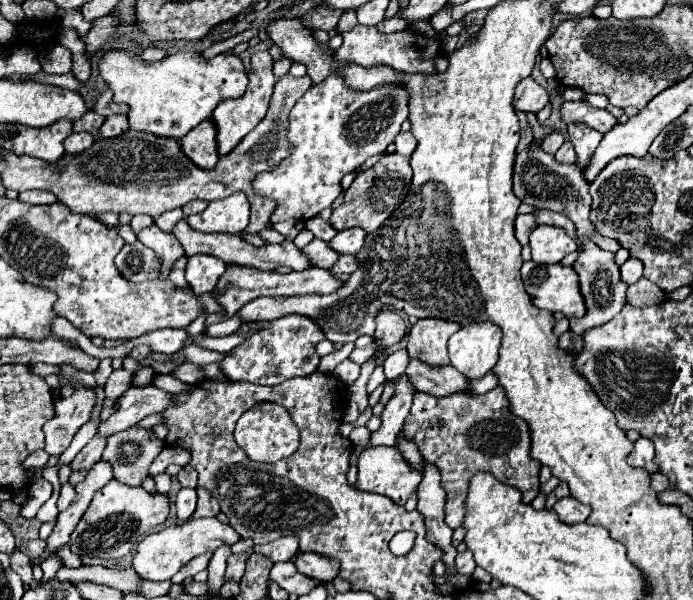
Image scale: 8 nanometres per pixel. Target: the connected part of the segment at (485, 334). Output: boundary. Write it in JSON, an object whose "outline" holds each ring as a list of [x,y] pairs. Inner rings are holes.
{"outline":[[[491,322],[463,326],[449,338],[451,366],[469,380],[485,376],[497,364],[501,330]]]}

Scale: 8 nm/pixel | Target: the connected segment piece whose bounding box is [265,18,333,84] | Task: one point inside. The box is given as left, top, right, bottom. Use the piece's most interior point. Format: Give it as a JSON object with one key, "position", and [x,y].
{"position":[297,42]}

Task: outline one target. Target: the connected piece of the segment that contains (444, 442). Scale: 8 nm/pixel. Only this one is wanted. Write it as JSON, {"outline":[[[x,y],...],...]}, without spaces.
{"outline":[[[501,386],[481,396],[455,392],[445,398],[435,398],[417,392],[409,416],[405,418],[403,436],[417,444],[427,464],[439,468],[441,486],[447,492],[445,522],[453,530],[463,524],[469,480],[477,472],[489,472],[499,482],[521,490],[521,500],[525,500],[525,504],[531,504],[539,494],[541,464],[529,456],[529,426],[525,420],[511,414],[509,400]]]}

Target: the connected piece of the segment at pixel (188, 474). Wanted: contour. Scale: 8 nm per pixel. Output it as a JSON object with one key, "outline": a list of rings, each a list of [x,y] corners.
{"outline":[[[185,466],[181,468],[181,472],[177,474],[177,480],[181,482],[181,486],[191,486],[191,488],[197,488],[197,472],[191,468],[191,466]]]}

